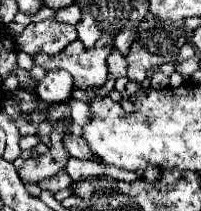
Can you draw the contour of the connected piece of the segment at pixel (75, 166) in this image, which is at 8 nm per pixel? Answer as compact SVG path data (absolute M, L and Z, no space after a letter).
M69 158L67 164L65 164L65 170L71 174L71 178L75 182L83 180L83 178L91 178L91 176L113 176L113 178L119 178L119 180L125 180L125 182L133 182L137 180L139 176L135 172L127 172L127 170L119 170L119 168L113 168L113 166L107 166L107 164L99 164L95 160L77 160L77 158Z

